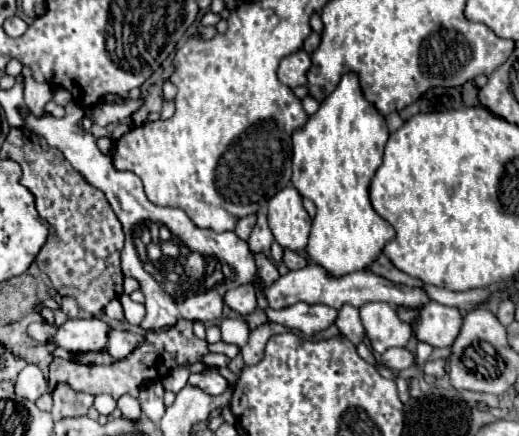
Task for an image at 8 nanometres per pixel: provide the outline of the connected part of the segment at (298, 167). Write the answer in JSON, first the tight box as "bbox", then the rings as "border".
{"bbox":[292,72,396,276],"border":[[[354,72],[344,74],[336,90],[322,100],[318,112],[312,114],[308,122],[292,134],[292,184],[304,198],[310,198],[316,204],[316,218],[312,220],[306,252],[316,264],[324,266],[332,276],[342,276],[354,270],[368,268],[368,264],[372,264],[378,258],[384,244],[396,236],[394,228],[374,212],[368,198],[368,186],[378,166],[382,164],[382,152],[388,134],[390,132],[386,126],[386,118],[378,114],[378,110],[374,110],[370,102],[366,102],[358,76]]]}

